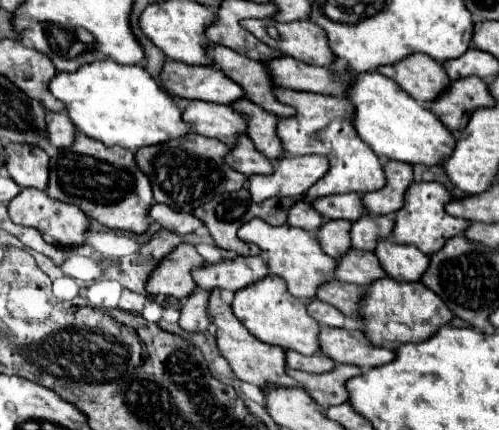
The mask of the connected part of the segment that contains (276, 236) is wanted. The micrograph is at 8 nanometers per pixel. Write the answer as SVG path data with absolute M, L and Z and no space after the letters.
M259 218L249 220L247 224L243 224L239 228L239 238L245 242L253 242L261 248L263 258L267 260L269 272L281 276L287 282L287 290L289 294L293 294L295 298L313 298L317 292L317 286L321 282L333 280L333 268L335 268L335 260L331 256L327 256L317 238L303 230L303 228L293 228L293 226L271 226Z

